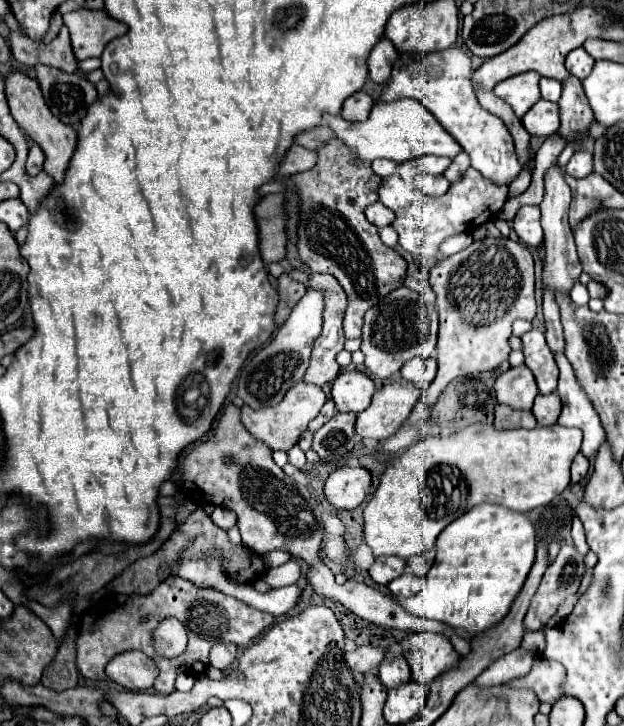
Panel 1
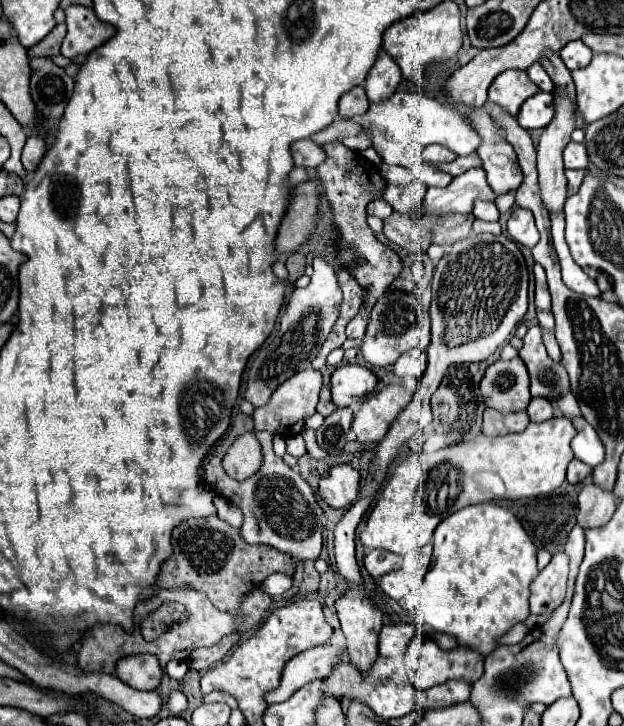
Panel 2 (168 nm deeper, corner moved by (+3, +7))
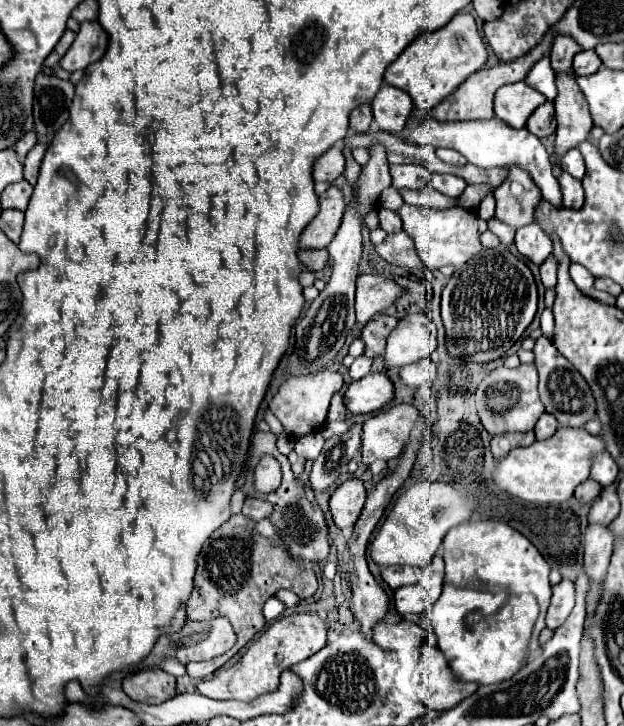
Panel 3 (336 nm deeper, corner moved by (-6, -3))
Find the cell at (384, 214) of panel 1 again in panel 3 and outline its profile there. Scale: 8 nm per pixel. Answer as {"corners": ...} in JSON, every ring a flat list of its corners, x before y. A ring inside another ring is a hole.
{"corners":[[379,208,379,226,381,226,387,234,401,232,401,218,399,218,399,214,393,212,393,210]]}

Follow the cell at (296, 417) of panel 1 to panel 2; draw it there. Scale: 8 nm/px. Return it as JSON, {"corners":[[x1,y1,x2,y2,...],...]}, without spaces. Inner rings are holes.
{"corners":[[310,368,310,370,294,374,284,384,280,384,278,390,274,390,274,394,266,406,254,410,252,418,254,418,256,430,266,430,266,432,270,432,274,436,282,436,282,438,290,438,290,436,300,434,304,430,306,418,316,412,320,388,322,388,322,374,318,370]]}

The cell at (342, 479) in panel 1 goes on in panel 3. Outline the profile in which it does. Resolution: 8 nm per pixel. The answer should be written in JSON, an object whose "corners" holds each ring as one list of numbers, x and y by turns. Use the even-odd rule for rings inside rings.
{"corners":[[351,478,335,488,329,500,331,516,337,528,349,528,357,522,365,504,365,486,359,478]]}

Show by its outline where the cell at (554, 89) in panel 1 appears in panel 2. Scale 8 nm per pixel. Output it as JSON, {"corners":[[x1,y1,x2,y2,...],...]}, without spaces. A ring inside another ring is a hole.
{"corners":[[532,64,532,66,528,68,528,76,530,76,530,80,532,80,540,90,544,90,544,92,554,92,554,84,552,84,550,76,546,74,546,70,542,68,542,64]]}

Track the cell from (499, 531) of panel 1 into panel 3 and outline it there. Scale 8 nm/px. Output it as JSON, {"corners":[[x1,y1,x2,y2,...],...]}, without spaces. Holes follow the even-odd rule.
{"corners":[[497,520,463,522,457,528,451,528,443,540,443,560,443,594,429,612,439,650,445,654,453,674,461,682,489,686,509,680,529,664,529,660,541,654,537,636,546,627,545,617,551,598,551,566,521,532]]}

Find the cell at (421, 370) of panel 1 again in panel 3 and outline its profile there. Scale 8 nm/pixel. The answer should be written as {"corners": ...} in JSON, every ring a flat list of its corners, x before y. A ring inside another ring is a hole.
{"corners":[[423,358,419,362,413,362,413,364,403,366,399,370,399,376,401,376,401,380,407,386,419,388,419,386,425,386,425,384,433,382,433,378,435,378,435,364,429,358]]}

